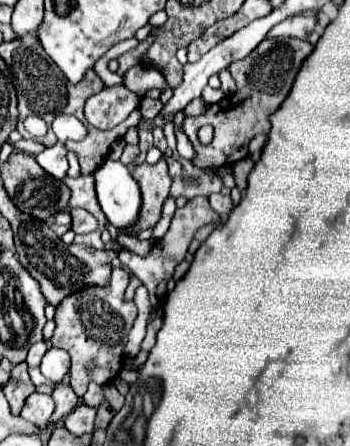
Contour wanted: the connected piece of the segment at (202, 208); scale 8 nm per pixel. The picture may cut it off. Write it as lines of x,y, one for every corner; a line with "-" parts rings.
196,196
192,200
188,200
188,204
184,208
178,208
174,212
174,218
172,218
172,224
168,228
168,232
164,234
162,240
158,240
154,246
152,246
152,252
150,256
146,258
140,258
136,256
134,252
130,250
120,250
118,258
124,266
128,266
128,270
132,270
140,280
142,284
148,288
150,292
150,300
152,300
152,306
154,308
160,308
162,302
164,302
164,296
166,296
166,282
172,278
174,274
174,268
184,260
186,252
188,252
188,246
194,238
194,232
204,226
204,224
210,224
210,222
218,222
218,214
210,208
208,204
208,198
206,196

